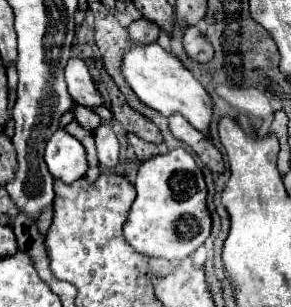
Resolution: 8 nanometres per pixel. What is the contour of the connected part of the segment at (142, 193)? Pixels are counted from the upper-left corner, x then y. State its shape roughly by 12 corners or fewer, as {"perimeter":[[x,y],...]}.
{"perimeter":[[176,148],[142,162],[126,242],[164,260],[210,236],[206,184]]}

